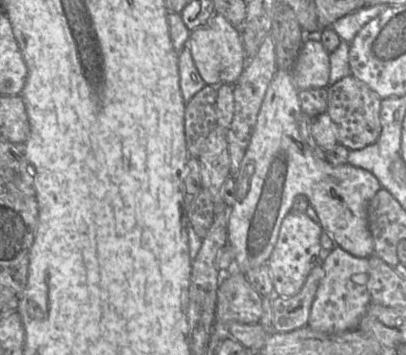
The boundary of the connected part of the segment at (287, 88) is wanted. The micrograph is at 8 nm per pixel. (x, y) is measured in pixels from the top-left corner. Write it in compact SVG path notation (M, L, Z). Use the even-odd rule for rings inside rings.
M277 70L262 101L256 124L236 177L236 201L229 208L227 241L235 255L235 268L246 273L267 261L277 242L281 223L291 211L296 196L304 195L315 210L323 231L331 235L334 243L358 258L374 255L373 238L368 227L367 207L380 190L381 184L369 171L349 164L332 165L325 158L317 157L300 135L299 89L292 72Z

